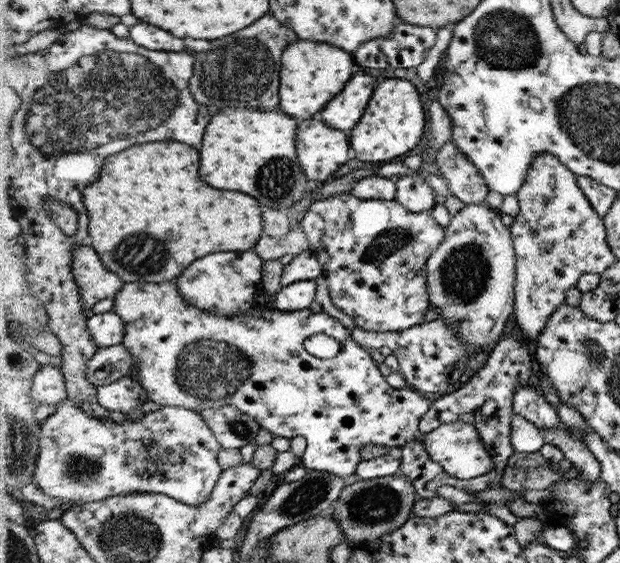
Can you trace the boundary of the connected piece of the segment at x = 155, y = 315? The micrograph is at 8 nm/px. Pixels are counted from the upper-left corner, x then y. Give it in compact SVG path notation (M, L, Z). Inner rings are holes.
M171 280L167 283L126 283L125 287L114 298L113 310L117 312L127 325L127 334L123 344L125 344L137 358L138 369L137 379L148 390L149 399L156 404L163 406L178 406L203 412L205 409L223 409L224 407L237 407L241 413L248 414L255 418L261 427L264 427L273 437L282 437L291 440L295 437L303 437L306 440L306 451L300 458L300 465L306 470L318 470L338 475L339 477L350 477L356 474L357 465L363 461L359 450L365 445L373 444L385 446L387 449L397 451L402 445L408 444L413 440L424 440L424 435L419 429L420 422L425 413L429 411L429 401L421 397L415 391L409 391L409 387L403 389L393 389L385 381L385 377L379 373L377 365L369 357L365 349L361 349L358 343L352 338L350 329L343 326L335 317L329 316L325 312L314 313L309 308L297 311L284 312L275 309L273 306L263 306L263 309L254 310L253 313L242 313L242 315L220 315L212 311L199 309L196 305L191 305L184 300L178 280ZM315 334L330 335L342 343L341 351L331 359L319 359L311 355L304 348L304 341Z

